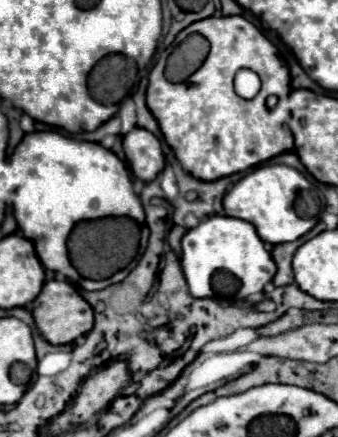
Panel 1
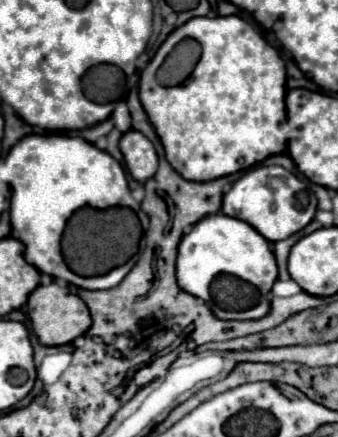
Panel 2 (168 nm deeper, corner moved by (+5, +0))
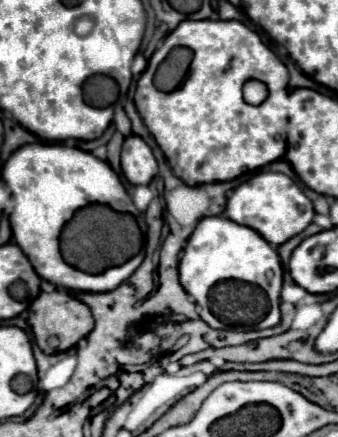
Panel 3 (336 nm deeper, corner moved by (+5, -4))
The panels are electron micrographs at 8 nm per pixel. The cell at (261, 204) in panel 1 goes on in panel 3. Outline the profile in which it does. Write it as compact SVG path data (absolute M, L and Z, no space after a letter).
M258 172L250 180L242 182L232 196L228 198L226 216L234 220L236 224L248 226L256 230L264 240L268 240L272 246L280 246L292 236L300 234L314 218L314 206L306 198L306 194L294 184L292 178L280 172Z

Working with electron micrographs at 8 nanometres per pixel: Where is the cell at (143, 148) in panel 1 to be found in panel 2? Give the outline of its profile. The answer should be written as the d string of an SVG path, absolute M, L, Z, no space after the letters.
M128 130L120 140L124 164L134 180L146 182L158 170L158 156L152 142L138 130Z

